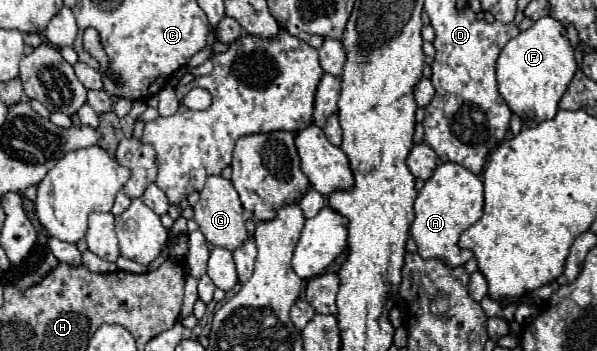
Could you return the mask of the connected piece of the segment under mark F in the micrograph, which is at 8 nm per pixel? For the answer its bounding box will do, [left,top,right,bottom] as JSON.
[497,17,575,123]

